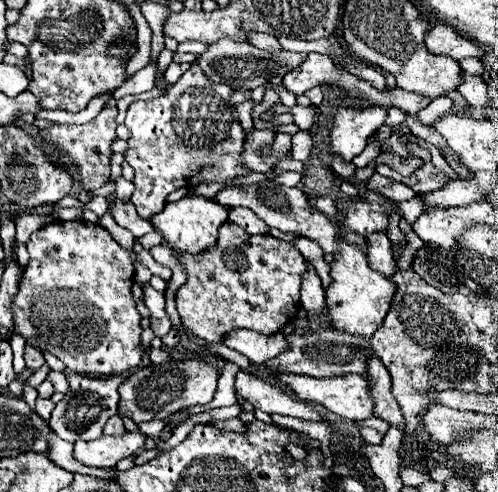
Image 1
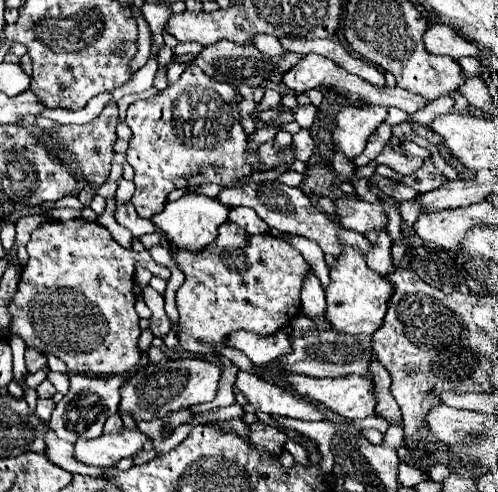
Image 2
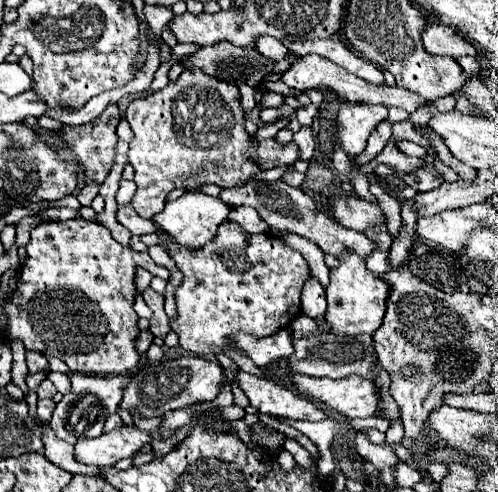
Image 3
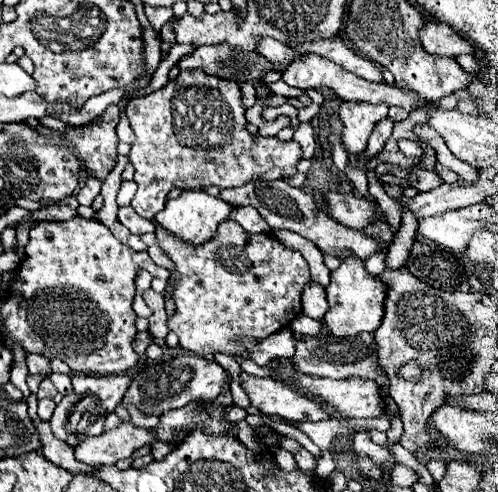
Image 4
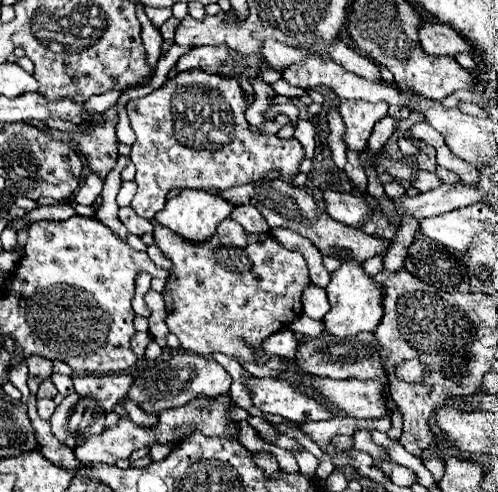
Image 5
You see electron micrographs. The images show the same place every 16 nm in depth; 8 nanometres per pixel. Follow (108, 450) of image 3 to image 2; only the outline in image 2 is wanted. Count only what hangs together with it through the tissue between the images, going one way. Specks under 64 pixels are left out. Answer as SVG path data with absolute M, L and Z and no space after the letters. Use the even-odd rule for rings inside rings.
M122 428L120 432L102 434L92 440L78 440L74 446L74 458L92 466L114 466L118 460L134 456L150 440L138 428Z

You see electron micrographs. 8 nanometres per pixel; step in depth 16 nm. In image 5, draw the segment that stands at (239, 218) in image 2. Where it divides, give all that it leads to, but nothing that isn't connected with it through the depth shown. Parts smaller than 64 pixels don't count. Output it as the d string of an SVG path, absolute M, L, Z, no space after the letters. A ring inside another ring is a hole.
M240 204L234 208L234 212L230 214L232 220L236 220L246 232L270 232L268 222L264 220L264 216L252 208L250 204Z

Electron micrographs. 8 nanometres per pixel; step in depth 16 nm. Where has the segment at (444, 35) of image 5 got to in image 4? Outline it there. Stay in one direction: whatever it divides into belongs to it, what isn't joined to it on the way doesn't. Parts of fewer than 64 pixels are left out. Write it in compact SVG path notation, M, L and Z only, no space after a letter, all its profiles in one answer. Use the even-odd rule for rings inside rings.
M424 24L420 30L422 48L428 54L440 54L440 56L460 56L460 54L474 54L474 48L470 42L466 42L458 32L454 32L448 24Z

